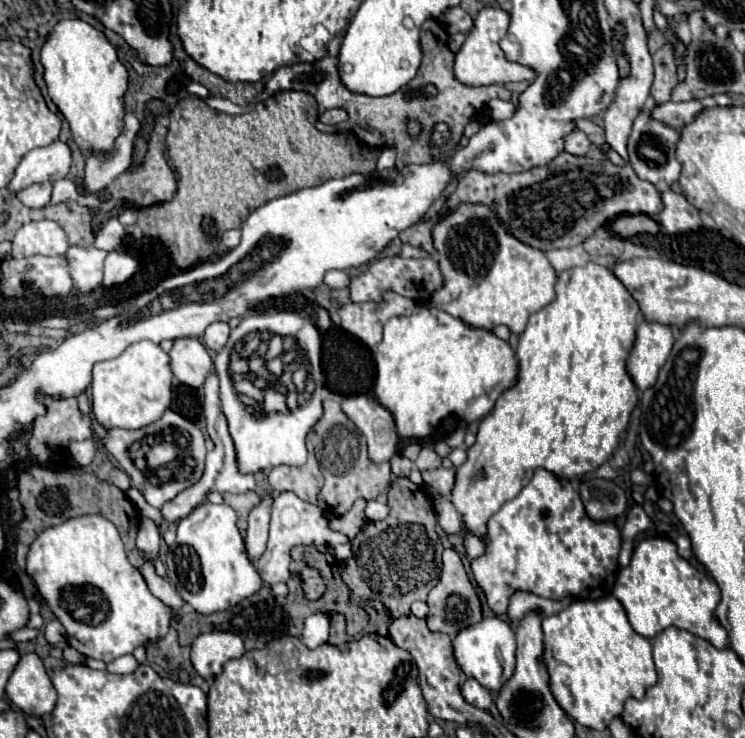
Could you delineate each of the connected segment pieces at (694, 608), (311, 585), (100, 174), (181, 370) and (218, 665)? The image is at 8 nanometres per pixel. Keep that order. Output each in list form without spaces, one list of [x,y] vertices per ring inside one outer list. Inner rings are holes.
[[[668,537],[640,539],[630,563],[620,569],[612,593],[622,603],[634,631],[648,639],[674,625],[710,641],[718,649],[724,649],[728,643],[726,629],[714,617],[720,603],[718,585],[704,571],[698,571],[692,563],[682,559],[676,551],[676,543]]]
[[[294,563],[294,571],[292,571],[292,573],[304,575],[302,587],[304,587],[308,599],[318,599],[318,597],[324,595],[324,589],[326,589],[326,587],[324,587],[318,571],[314,571],[312,567],[308,567],[308,565],[304,565],[304,563]]]
[[[128,109],[124,115],[124,131],[116,137],[116,151],[112,155],[88,155],[86,157],[86,191],[96,195],[106,189],[118,175],[132,163],[132,145],[140,129],[140,121]]]
[[[174,339],[174,345],[170,349],[170,367],[174,377],[184,383],[190,385],[194,389],[198,389],[206,375],[212,369],[212,359],[206,351],[206,347],[202,345],[202,341],[198,339]]]
[[[212,631],[198,635],[190,649],[194,669],[204,679],[212,679],[222,673],[222,665],[230,659],[244,655],[242,637],[226,631]]]

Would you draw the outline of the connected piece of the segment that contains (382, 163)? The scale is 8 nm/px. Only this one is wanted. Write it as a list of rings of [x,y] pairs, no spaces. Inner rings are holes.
[[[384,147],[380,151],[380,157],[378,157],[378,169],[390,169],[394,167],[394,161],[396,161],[396,151],[392,147]]]

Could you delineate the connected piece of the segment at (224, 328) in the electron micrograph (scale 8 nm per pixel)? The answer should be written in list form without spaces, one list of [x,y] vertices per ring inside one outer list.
[[[212,323],[206,331],[204,331],[204,345],[210,351],[220,351],[230,335],[230,327],[228,323]]]

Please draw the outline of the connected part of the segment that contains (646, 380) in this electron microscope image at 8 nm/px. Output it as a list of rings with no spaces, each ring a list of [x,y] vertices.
[[[642,319],[636,329],[636,343],[630,351],[628,373],[640,391],[656,383],[660,367],[666,363],[674,345],[668,325]]]

